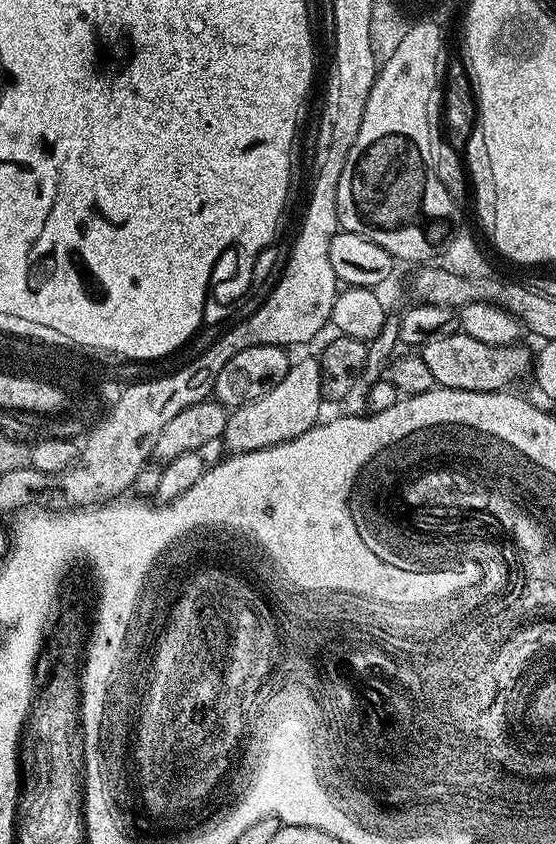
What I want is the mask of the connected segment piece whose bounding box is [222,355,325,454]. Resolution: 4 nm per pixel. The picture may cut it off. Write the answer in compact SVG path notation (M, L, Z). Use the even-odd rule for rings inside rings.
M313 355L298 361L297 364L295 361L289 367L286 378L282 378L282 382L266 390L262 398L254 398L254 402L246 402L229 411L222 444L229 448L229 453L235 454L273 448L276 444L293 440L321 423L320 404L324 403L319 359Z

